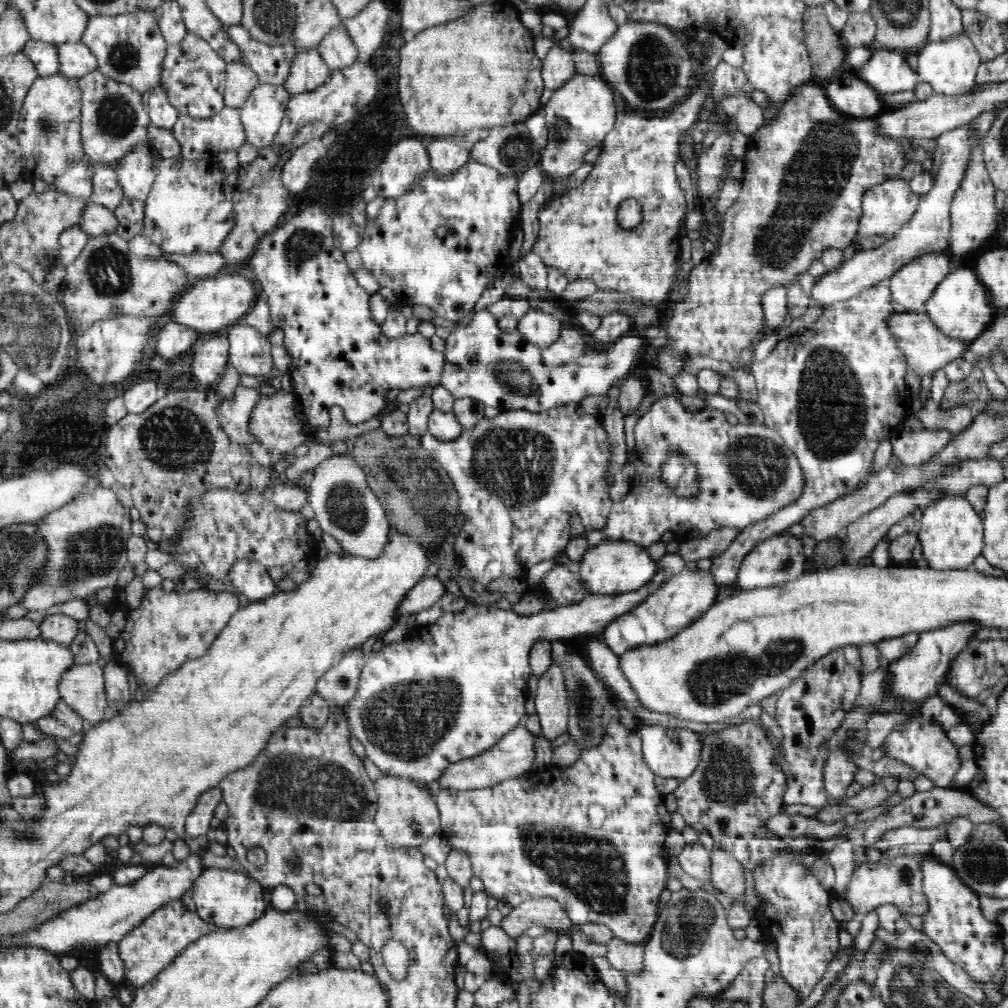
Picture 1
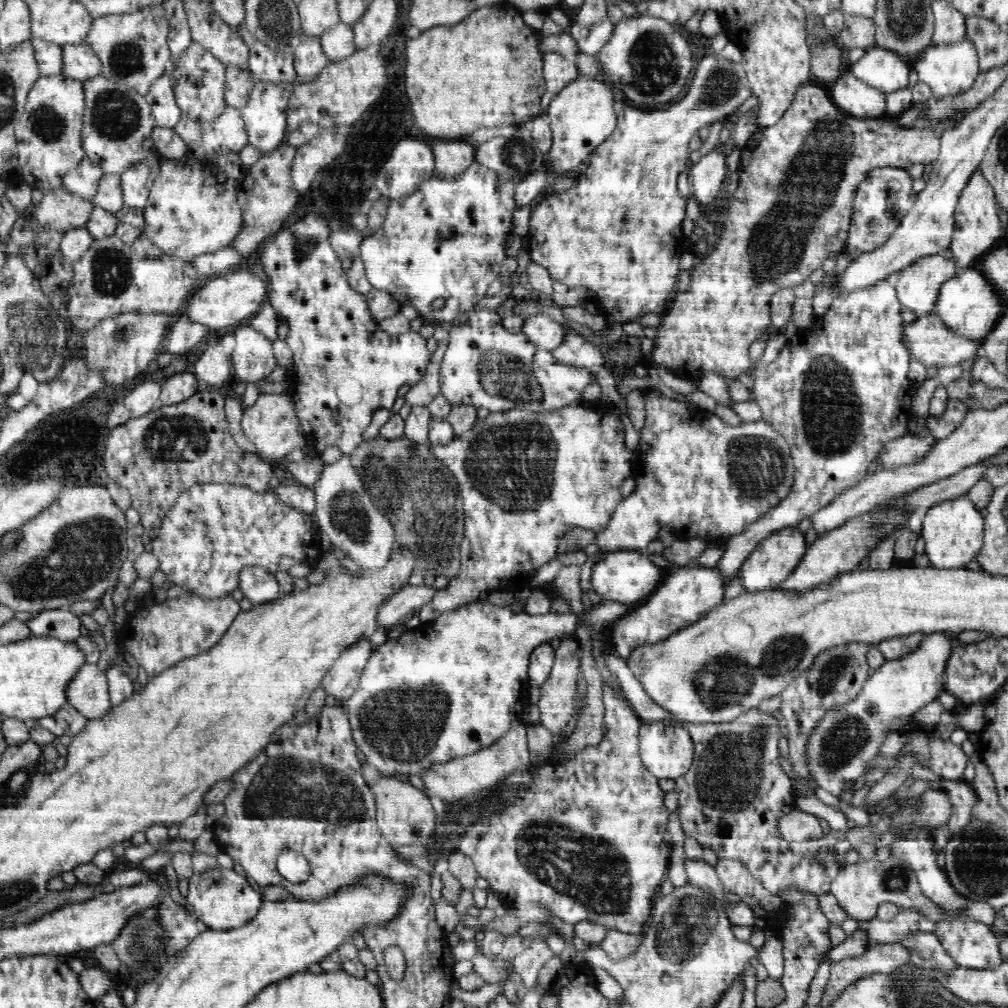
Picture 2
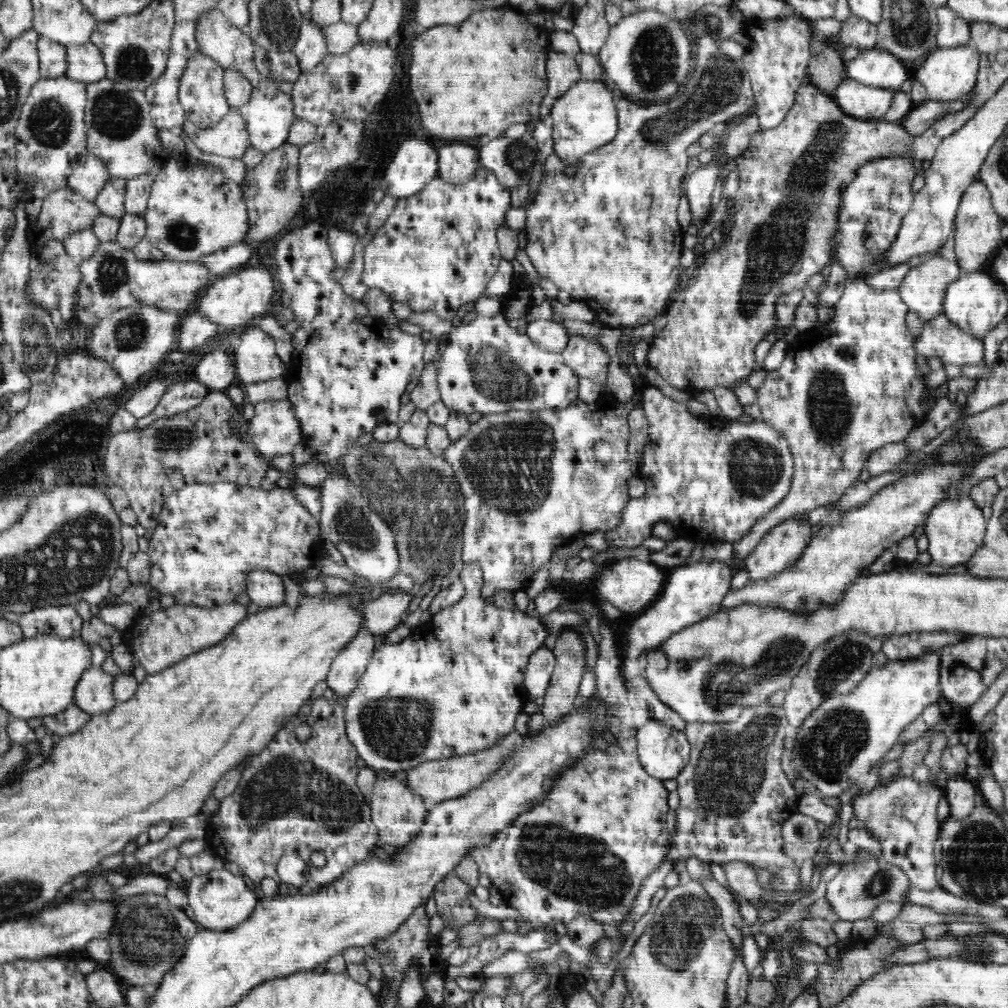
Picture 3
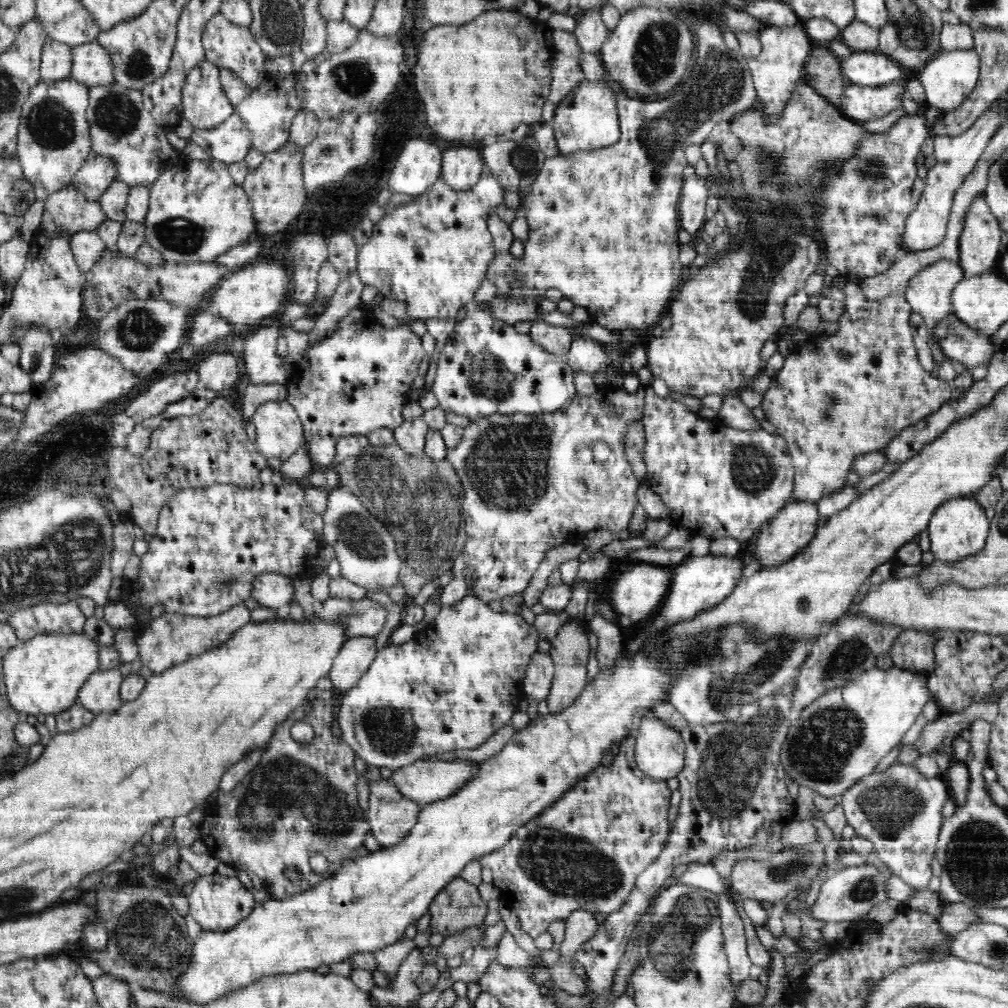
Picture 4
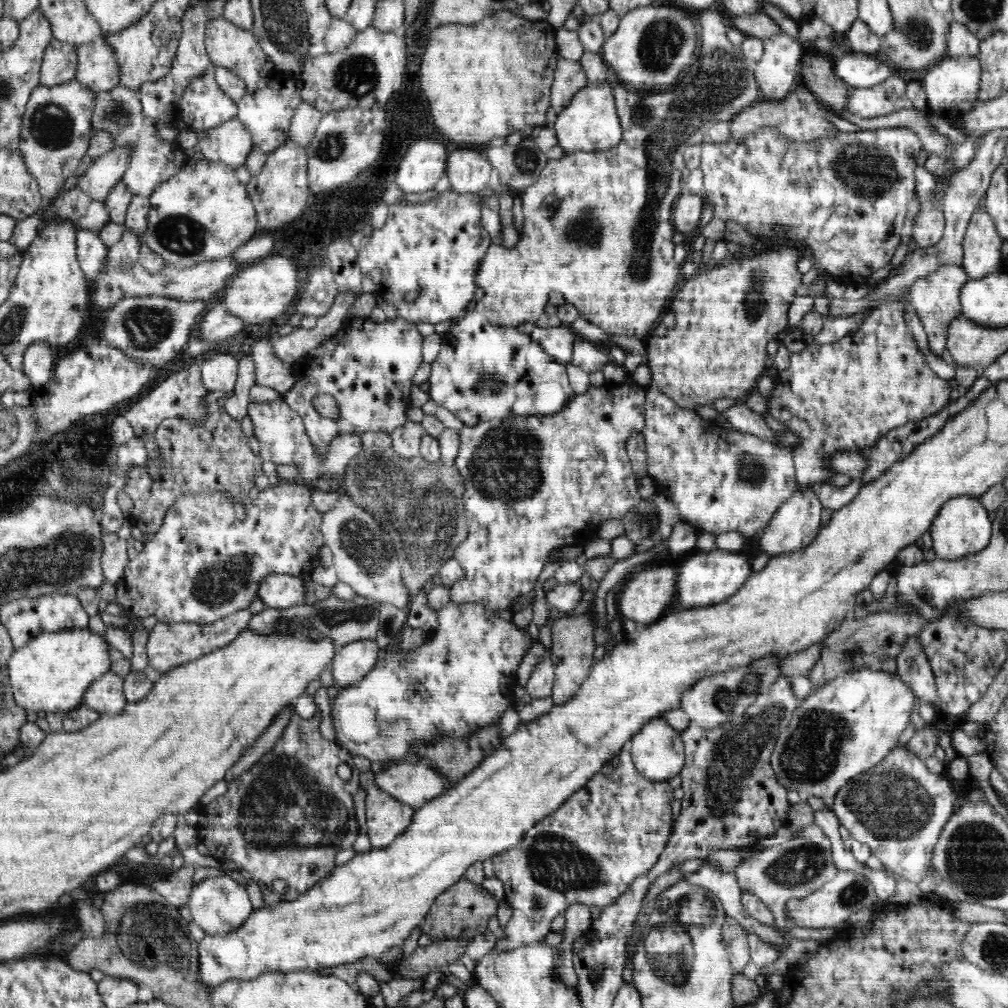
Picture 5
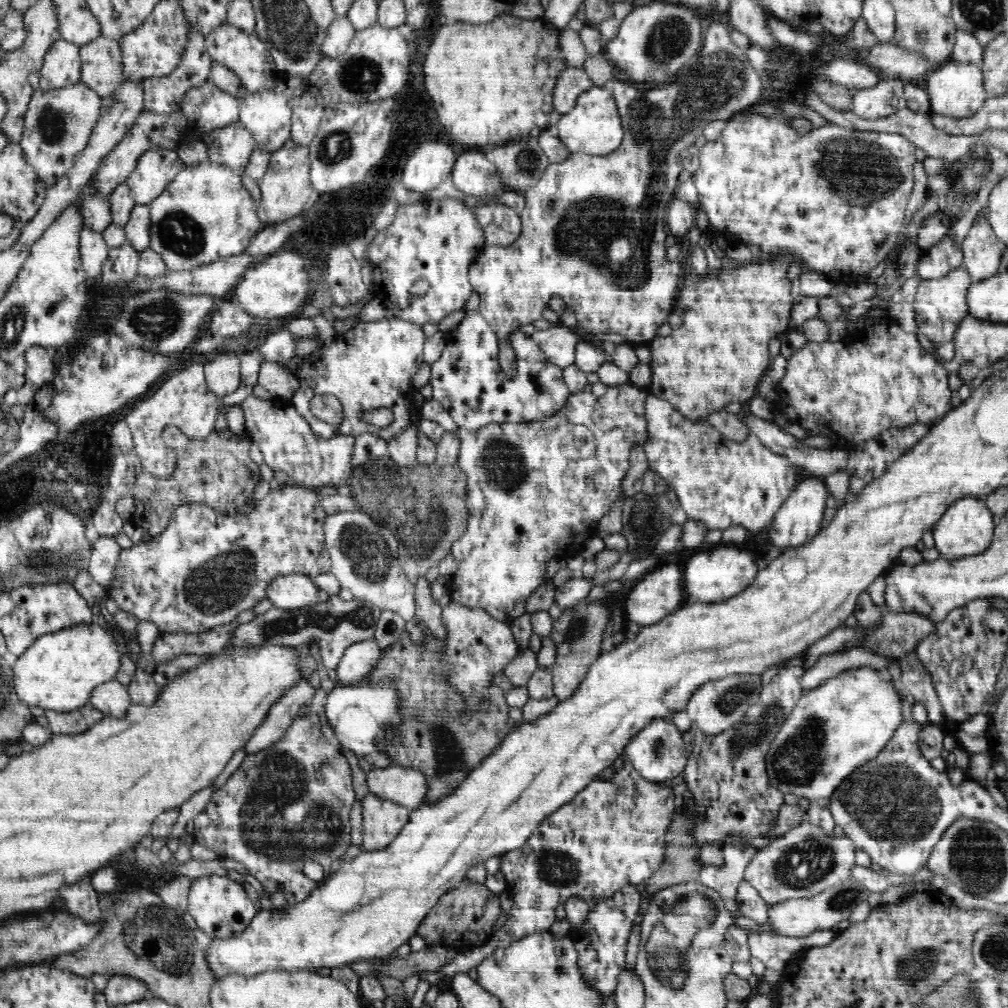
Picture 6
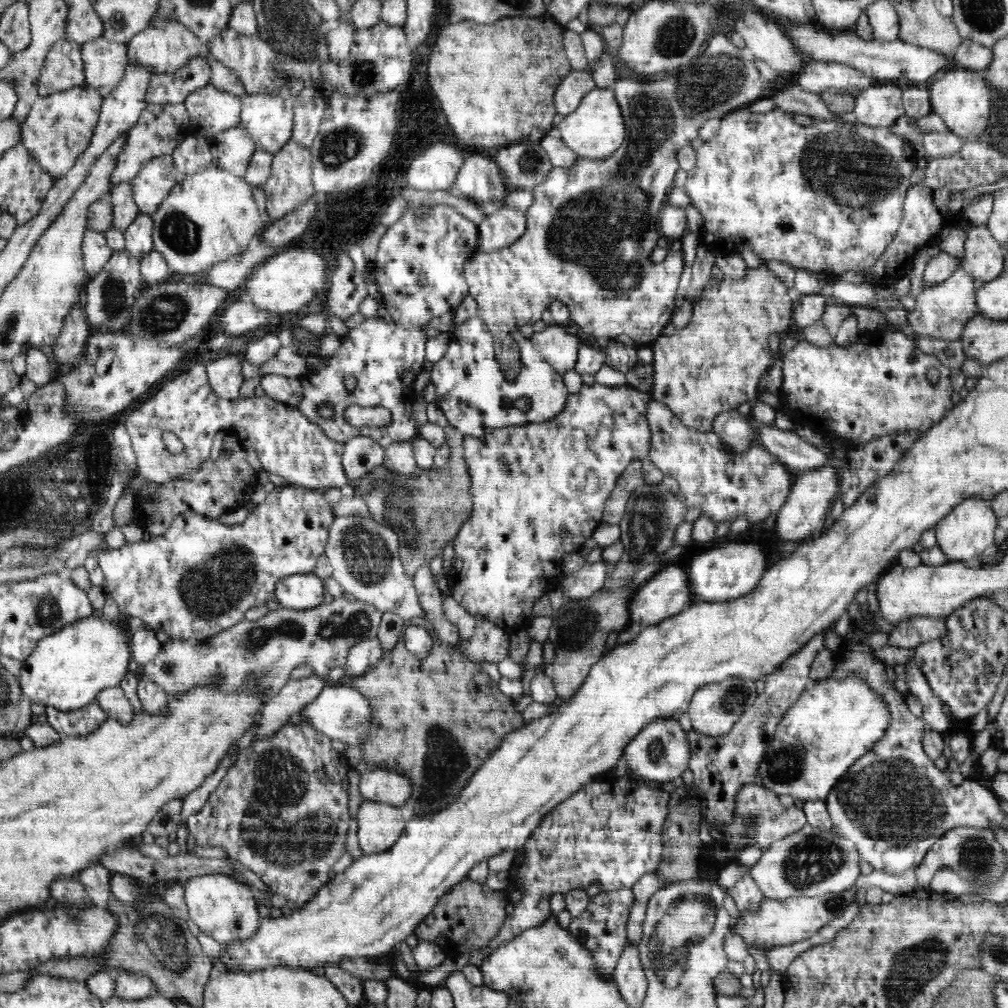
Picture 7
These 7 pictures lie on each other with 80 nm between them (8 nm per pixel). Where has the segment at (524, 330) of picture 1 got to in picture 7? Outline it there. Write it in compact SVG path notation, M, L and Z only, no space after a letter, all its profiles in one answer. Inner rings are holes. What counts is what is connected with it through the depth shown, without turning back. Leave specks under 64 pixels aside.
M547 325L544 330L535 332L529 339L556 372L564 374L568 370L575 370L578 348L581 345L576 334L568 333L565 326Z

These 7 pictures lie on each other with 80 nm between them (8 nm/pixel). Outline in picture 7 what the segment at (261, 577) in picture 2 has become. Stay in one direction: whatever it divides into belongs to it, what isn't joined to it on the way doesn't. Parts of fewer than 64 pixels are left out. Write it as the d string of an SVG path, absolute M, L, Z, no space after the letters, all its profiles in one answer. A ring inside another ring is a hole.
M314 572L286 576L276 582L273 596L280 606L292 610L317 608L324 602L324 580Z

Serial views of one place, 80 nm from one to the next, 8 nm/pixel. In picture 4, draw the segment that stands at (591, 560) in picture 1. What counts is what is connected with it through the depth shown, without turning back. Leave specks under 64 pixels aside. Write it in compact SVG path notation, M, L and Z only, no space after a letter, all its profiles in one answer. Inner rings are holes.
M643 561L636 566L628 566L610 584L612 590L608 592L609 603L617 614L627 615L634 623L640 623L658 609L658 606L665 600L671 580L672 571L667 567L652 566L652 563Z

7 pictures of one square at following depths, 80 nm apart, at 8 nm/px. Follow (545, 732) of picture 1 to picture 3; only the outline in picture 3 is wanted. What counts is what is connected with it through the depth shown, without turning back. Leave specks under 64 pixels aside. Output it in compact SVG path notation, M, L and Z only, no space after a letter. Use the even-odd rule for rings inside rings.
M573 629L561 630L550 642L550 647L555 656L555 667L551 676L550 684L543 696L544 706L540 709L544 720L554 724L563 719L574 708L574 700L578 696L578 686L582 675L586 671L586 653L584 653L584 641Z

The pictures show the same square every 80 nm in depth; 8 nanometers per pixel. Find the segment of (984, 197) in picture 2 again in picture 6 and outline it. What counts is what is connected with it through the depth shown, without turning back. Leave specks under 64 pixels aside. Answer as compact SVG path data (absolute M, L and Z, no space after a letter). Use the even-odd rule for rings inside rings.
M984 216L978 217L974 221L960 247L963 250L962 268L969 273L972 283L986 280L988 277L998 274L1000 259L1007 248L1003 242L996 238L990 220Z

